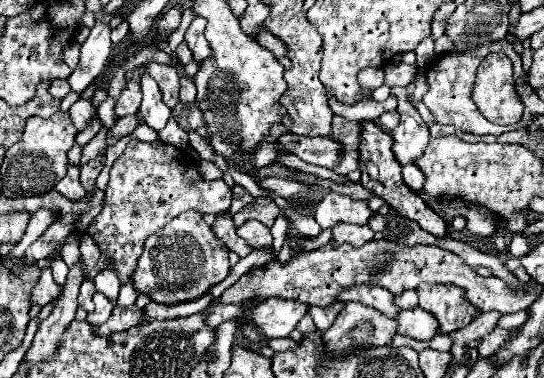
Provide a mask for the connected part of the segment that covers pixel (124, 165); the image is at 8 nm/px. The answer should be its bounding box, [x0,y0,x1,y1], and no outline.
[86,143,232,283]

